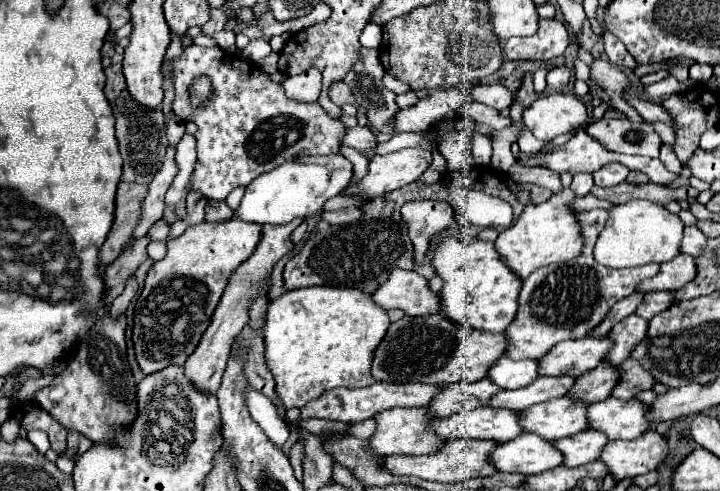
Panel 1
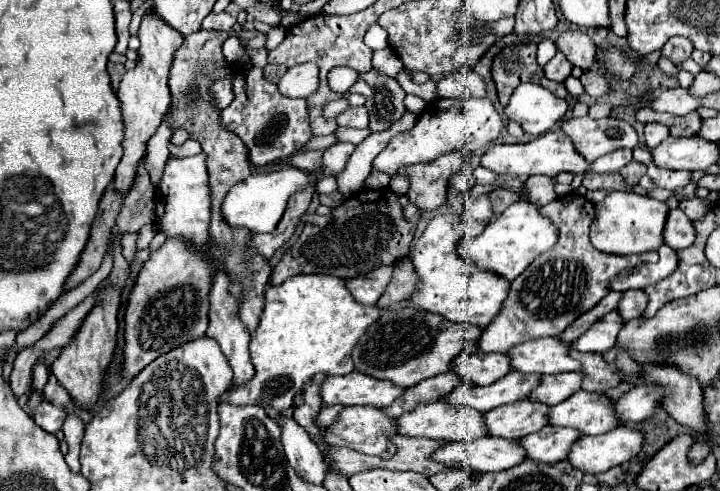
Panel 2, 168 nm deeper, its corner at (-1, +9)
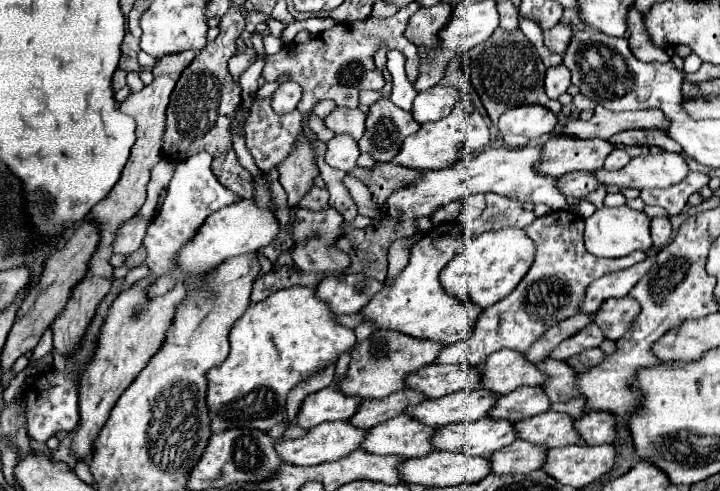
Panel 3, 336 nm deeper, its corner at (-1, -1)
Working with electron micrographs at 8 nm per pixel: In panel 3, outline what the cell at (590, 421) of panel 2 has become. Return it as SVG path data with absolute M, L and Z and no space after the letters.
M542 412L528 420L514 422L516 436L536 446L568 446L578 444L578 432L574 430L574 418L558 412Z

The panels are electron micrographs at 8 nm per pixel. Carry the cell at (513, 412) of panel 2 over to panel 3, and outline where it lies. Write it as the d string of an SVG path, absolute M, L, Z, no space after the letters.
M482 418L476 422L446 424L444 428L436 428L436 434L432 436L432 446L440 452L446 450L488 458L494 450L512 444L514 438L516 430L512 422Z

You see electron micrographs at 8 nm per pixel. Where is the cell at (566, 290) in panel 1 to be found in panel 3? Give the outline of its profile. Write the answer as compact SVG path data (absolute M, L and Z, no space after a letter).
M564 210L550 212L546 216L536 218L530 226L524 228L524 232L536 244L536 256L532 268L510 296L480 312L480 316L474 322L472 336L468 340L444 346L444 350L440 350L438 354L436 364L466 363L478 366L486 360L486 356L502 348L526 352L532 346L532 342L538 340L552 324L558 324L568 316L580 312L578 306L590 282L594 282L604 274L624 270L646 258L644 252L632 252L616 260L604 260L592 256L590 252L586 252L582 240L584 220L580 214L574 212L564 212Z

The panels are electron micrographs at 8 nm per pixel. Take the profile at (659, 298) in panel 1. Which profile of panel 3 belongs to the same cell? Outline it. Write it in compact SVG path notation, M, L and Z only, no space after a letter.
M632 296L608 298L594 314L594 324L604 332L606 340L618 340L640 312L640 304Z

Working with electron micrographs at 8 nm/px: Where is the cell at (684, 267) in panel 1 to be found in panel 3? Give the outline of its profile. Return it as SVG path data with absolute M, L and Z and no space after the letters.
M654 252L644 262L634 264L632 268L626 268L626 270L620 270L620 272L612 272L608 276L602 276L600 280L594 280L588 286L588 292L586 292L584 300L580 302L580 312L594 314L600 308L602 300L626 296L632 290L632 286L650 270L652 262L654 262Z

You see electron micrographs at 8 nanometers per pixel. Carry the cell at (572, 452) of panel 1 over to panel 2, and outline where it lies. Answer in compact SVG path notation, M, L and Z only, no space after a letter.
M544 426L536 434L528 434L520 438L520 442L526 448L528 458L554 464L554 462L568 460L568 450L572 448L572 442L576 442L576 438L580 438L578 430Z

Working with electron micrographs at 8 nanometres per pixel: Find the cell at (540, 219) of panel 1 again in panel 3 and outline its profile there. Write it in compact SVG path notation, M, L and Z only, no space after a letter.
M506 228L498 232L486 232L466 242L456 256L440 272L440 282L448 294L460 302L472 302L480 308L496 304L506 298L518 282L526 276L534 260L534 242L518 228Z

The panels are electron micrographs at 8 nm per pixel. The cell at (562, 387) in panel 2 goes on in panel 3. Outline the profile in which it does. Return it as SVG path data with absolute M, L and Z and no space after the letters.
M528 386L528 388L516 388L516 392L510 392L508 396L500 396L492 406L492 410L488 412L488 416L516 422L546 412L548 408L550 400L544 394L544 390L540 386Z

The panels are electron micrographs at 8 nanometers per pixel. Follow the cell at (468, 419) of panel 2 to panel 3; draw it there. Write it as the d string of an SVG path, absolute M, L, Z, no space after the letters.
M400 414L394 420L386 420L384 424L376 424L368 428L360 450L378 456L392 454L402 458L418 458L434 450L430 444L432 436L434 436L434 428L424 426L406 414Z

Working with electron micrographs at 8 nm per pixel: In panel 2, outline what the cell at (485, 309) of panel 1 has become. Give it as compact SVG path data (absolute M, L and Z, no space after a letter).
M440 214L432 218L410 256L420 276L420 286L410 298L420 308L442 314L452 322L468 322L484 328L500 312L500 306L508 296L510 280L500 278L490 270L480 270L476 264L468 264L458 256L456 250L458 242L464 238L464 228L462 218L456 214Z

